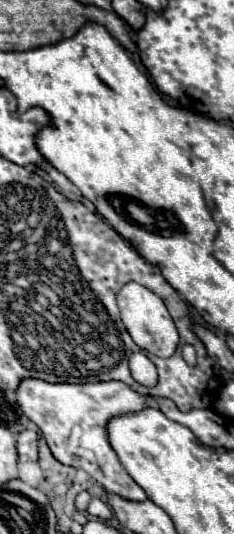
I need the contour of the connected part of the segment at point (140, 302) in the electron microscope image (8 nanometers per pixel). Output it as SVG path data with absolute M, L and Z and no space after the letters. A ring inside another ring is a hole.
M126 283L120 293L118 293L118 307L122 313L122 323L128 329L130 337L134 339L142 350L160 357L168 358L174 354L179 344L179 333L176 331L176 325L162 303L160 297L156 297L152 291L148 291L144 285L138 283Z

